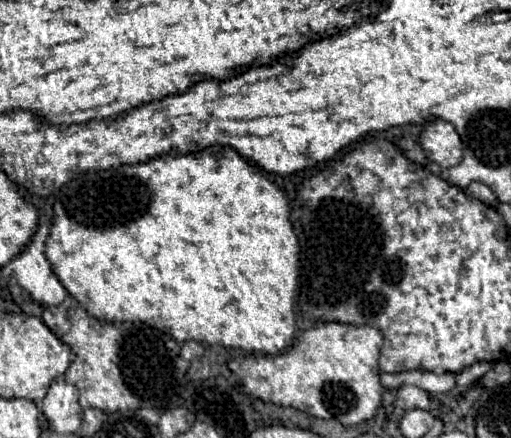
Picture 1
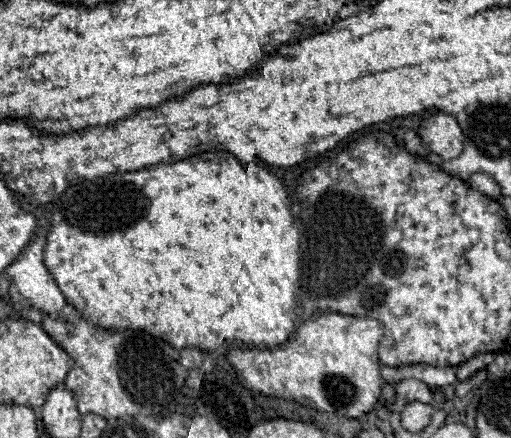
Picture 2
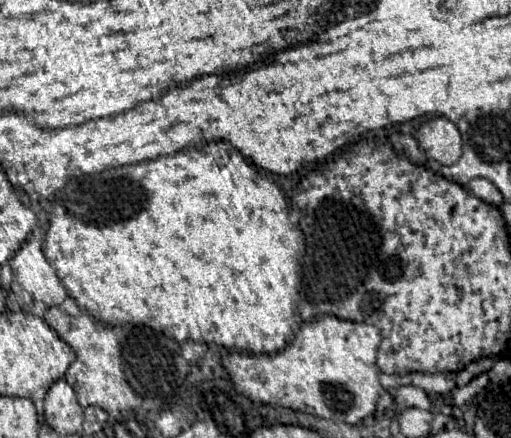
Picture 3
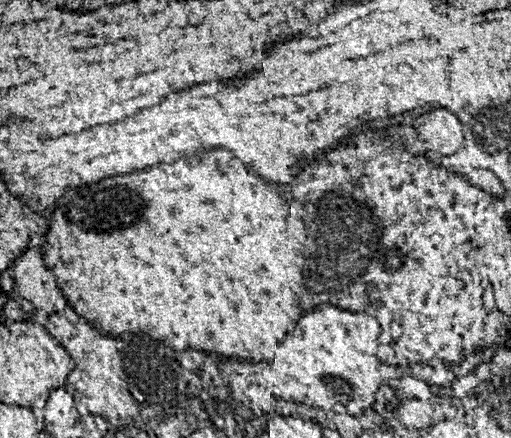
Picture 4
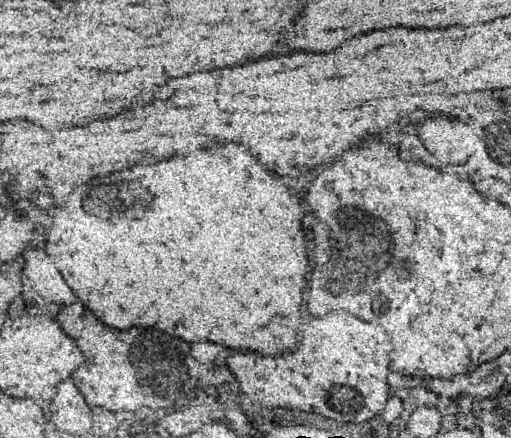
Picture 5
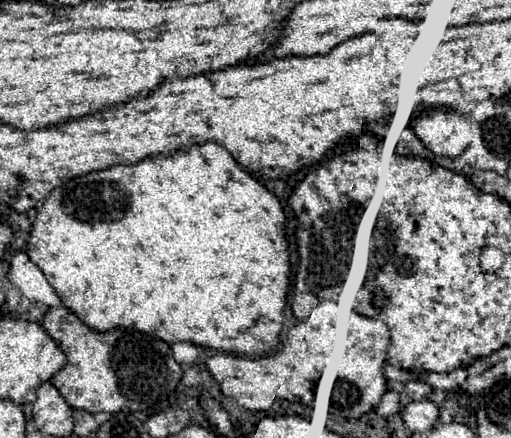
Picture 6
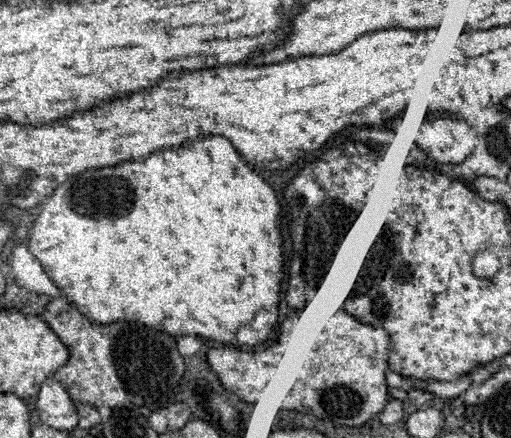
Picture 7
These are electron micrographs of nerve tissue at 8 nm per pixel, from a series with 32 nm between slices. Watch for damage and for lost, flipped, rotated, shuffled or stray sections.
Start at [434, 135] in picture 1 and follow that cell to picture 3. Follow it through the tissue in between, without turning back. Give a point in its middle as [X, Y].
[440, 139]

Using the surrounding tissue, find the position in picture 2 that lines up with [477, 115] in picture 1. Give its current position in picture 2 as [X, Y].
[478, 108]

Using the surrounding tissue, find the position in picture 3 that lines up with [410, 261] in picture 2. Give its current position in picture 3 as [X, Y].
[409, 268]

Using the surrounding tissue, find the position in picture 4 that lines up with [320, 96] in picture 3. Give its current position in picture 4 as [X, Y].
[320, 88]

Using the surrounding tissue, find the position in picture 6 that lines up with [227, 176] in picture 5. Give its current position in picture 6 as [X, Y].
[207, 177]

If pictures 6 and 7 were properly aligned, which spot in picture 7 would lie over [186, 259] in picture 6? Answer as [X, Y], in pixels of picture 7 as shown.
[192, 255]

